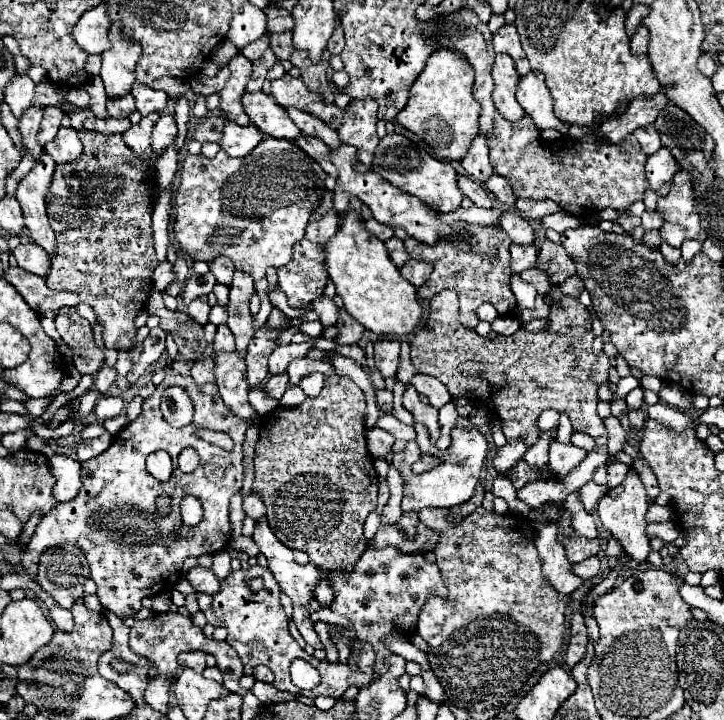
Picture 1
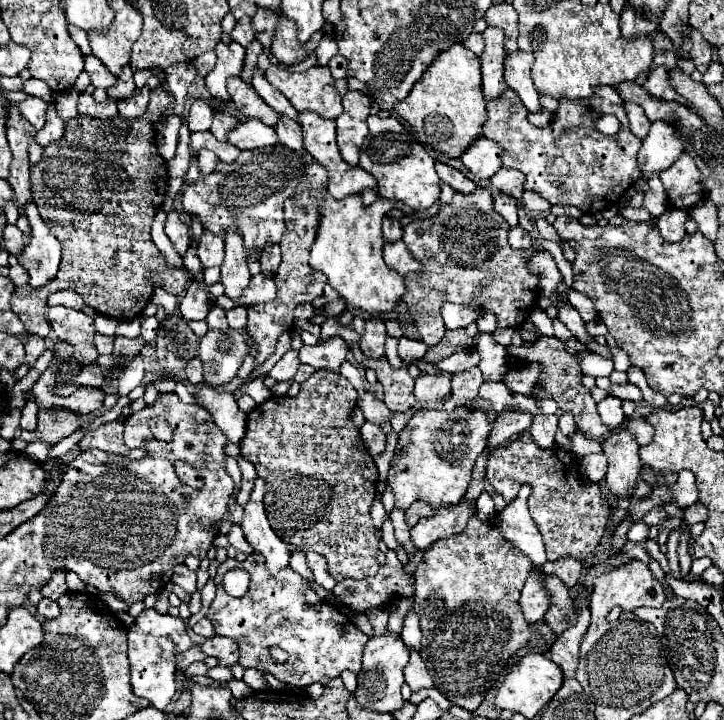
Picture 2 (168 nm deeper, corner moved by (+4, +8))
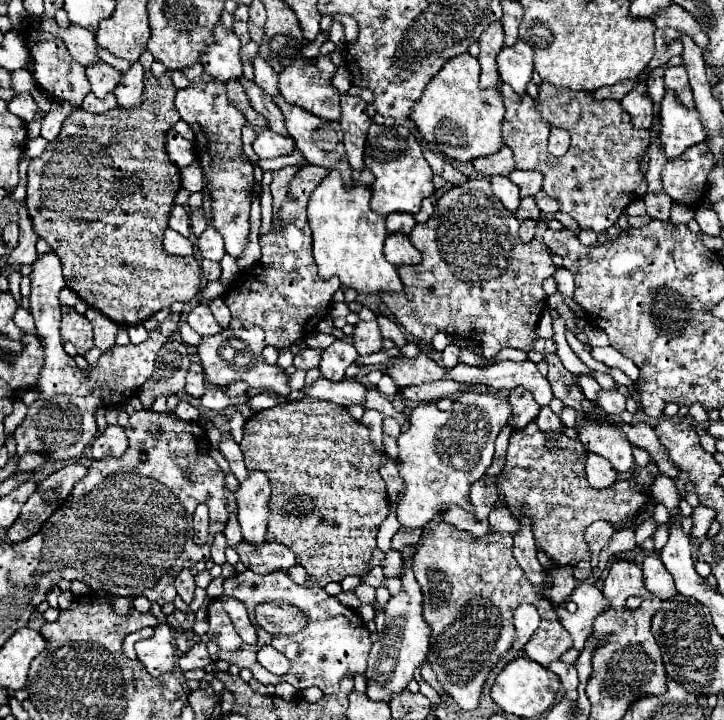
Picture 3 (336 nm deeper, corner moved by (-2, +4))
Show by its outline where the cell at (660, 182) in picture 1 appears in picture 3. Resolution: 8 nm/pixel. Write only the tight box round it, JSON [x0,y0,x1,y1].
[661,91,705,159]

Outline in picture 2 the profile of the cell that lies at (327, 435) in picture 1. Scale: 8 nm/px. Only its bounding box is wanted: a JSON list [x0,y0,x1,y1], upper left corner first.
[239,369,379,581]

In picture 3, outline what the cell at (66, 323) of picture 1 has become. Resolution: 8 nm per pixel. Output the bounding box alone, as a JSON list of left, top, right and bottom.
[61,307,93,355]

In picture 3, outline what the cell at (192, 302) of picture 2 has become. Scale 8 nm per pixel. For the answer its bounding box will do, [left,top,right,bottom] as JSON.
[187,303,221,335]

